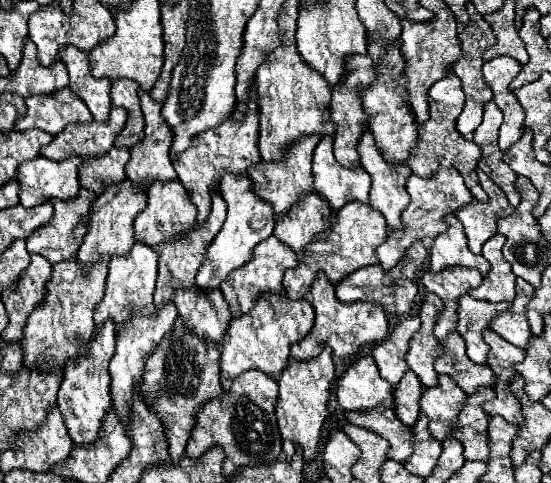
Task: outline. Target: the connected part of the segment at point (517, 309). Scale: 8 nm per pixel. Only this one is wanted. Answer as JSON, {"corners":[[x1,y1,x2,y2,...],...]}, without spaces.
{"corners":[[517,278,517,284,515,284,515,300,511,302,511,308,507,312,501,312,497,318,493,318,493,322,489,322,489,328,495,330,499,336,503,336,507,342,519,346,519,348,527,348,529,344,529,336,531,336,531,330,529,330,529,322,525,318,525,306,529,302,529,298,533,296,535,288]]}

